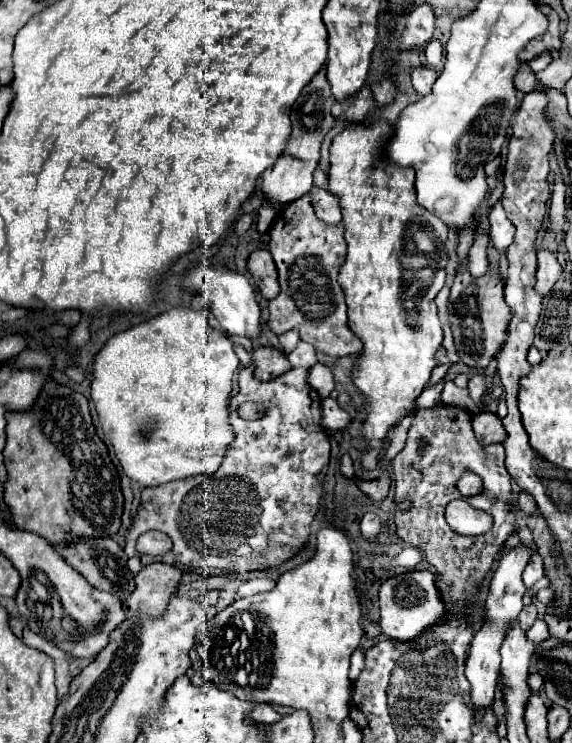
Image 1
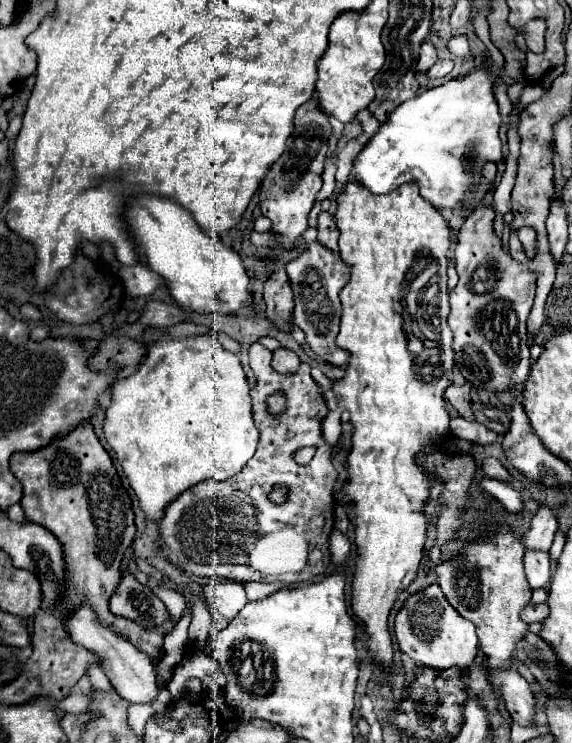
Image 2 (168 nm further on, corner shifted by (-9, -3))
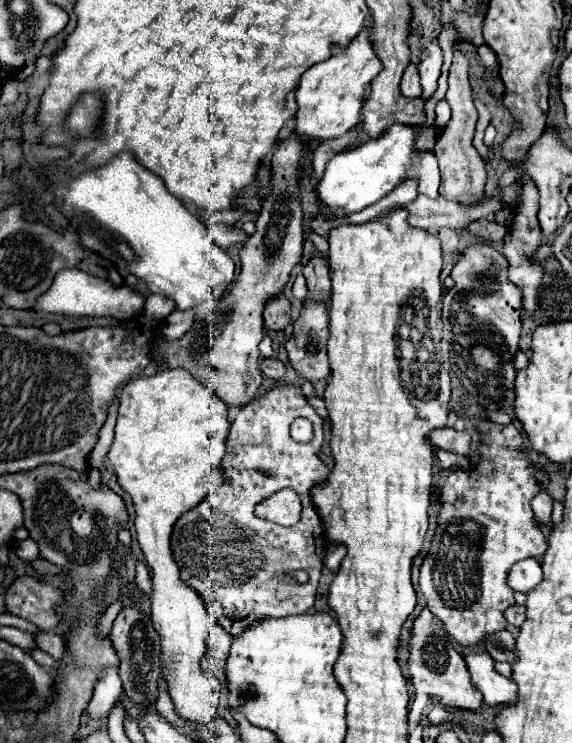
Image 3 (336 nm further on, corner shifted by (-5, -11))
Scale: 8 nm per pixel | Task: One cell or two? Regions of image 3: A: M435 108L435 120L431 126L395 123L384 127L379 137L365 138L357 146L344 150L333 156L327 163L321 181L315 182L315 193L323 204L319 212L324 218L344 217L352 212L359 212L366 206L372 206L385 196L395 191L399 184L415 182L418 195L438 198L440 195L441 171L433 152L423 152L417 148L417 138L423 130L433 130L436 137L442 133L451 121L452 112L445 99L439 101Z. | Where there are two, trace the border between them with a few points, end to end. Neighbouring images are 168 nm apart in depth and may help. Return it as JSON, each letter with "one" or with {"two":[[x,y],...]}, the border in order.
{"A":"one"}

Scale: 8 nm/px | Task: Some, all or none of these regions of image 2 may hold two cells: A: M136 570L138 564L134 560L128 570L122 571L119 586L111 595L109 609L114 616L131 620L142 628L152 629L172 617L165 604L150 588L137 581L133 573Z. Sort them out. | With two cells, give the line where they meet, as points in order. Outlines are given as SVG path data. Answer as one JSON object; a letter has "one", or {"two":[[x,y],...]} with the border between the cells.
{"A":"one"}

